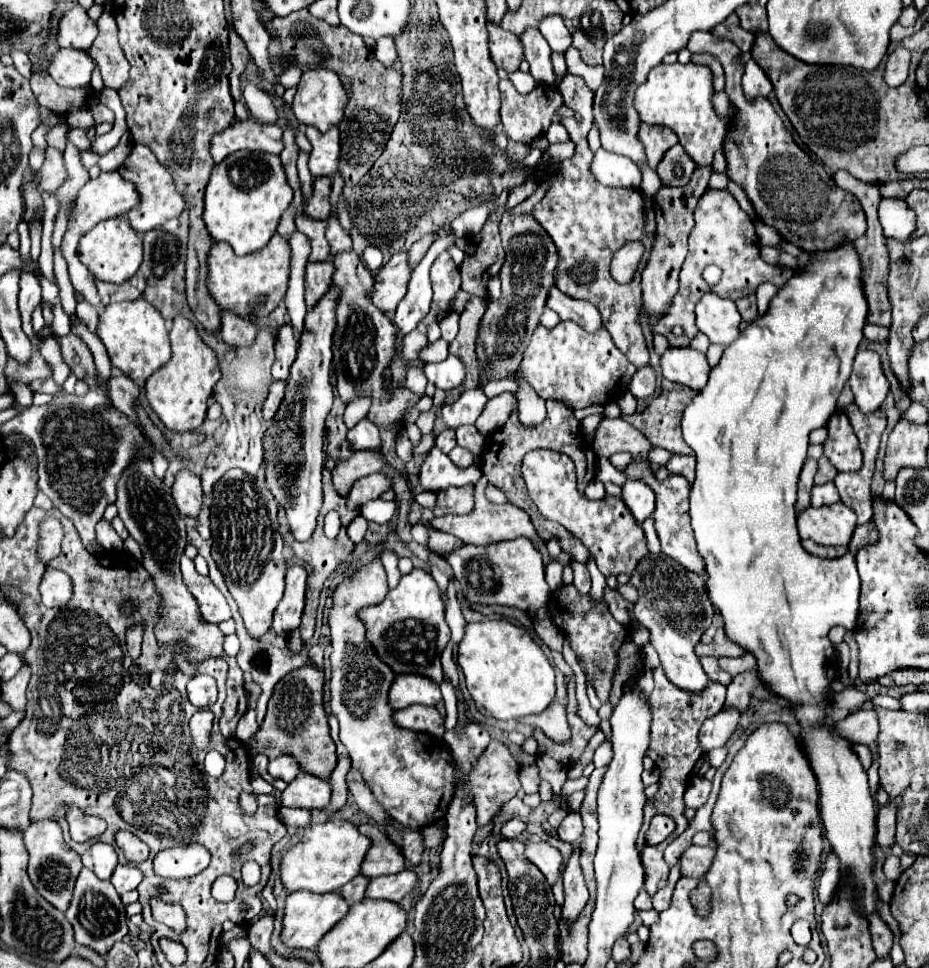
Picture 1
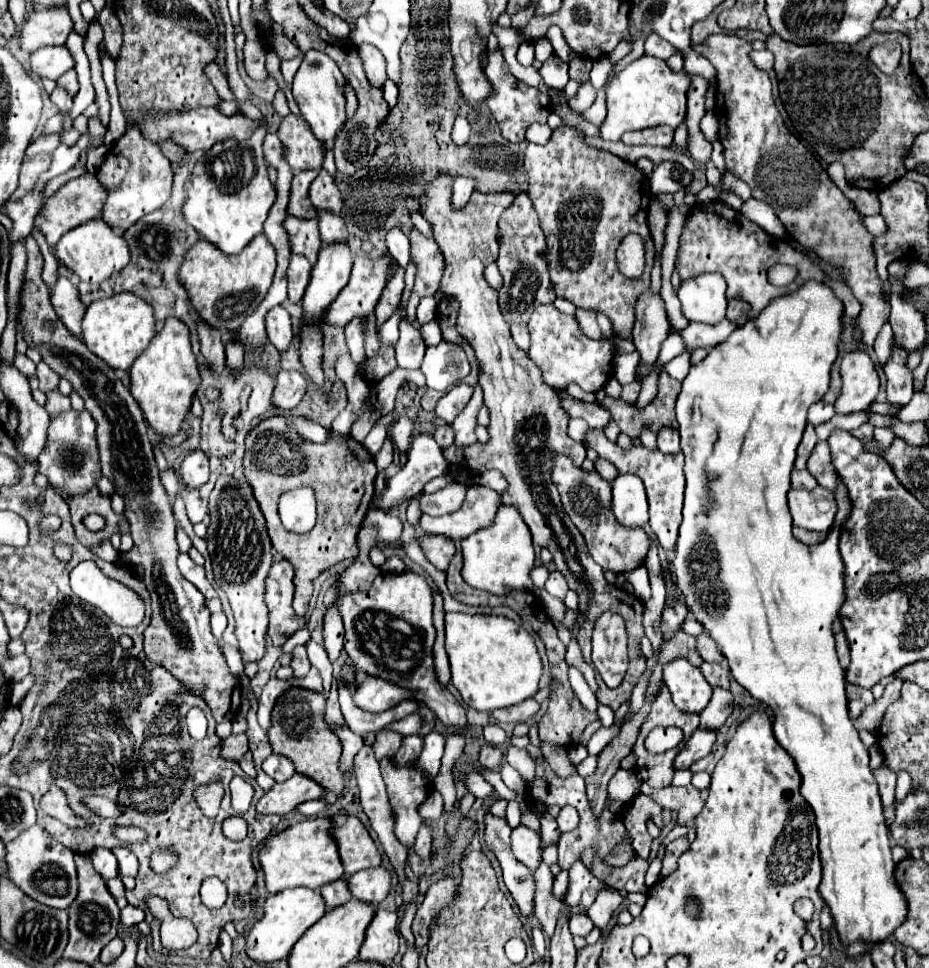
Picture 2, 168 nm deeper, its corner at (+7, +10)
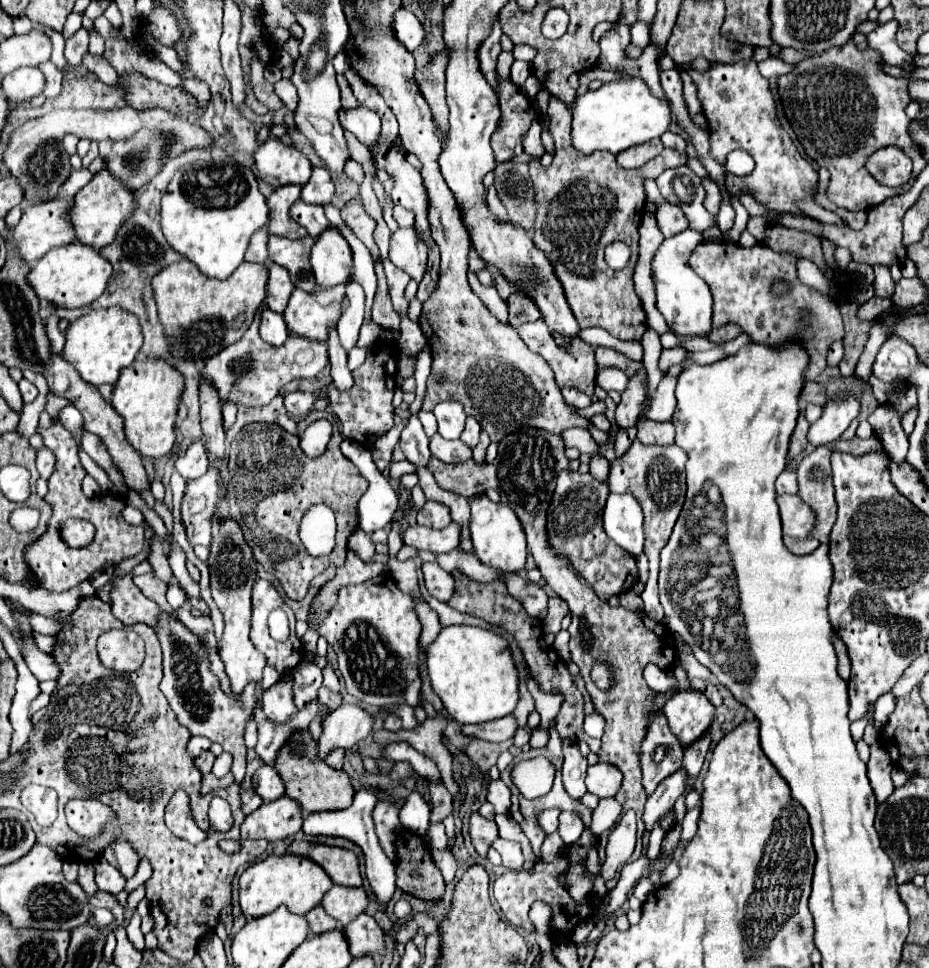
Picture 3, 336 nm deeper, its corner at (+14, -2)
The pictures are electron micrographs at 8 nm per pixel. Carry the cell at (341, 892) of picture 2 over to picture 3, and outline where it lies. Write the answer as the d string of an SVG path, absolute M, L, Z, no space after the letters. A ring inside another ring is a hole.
M316 906L314 910L310 910L306 914L306 920L308 920L308 926L310 926L310 932L312 934L324 934L324 932L330 932L334 928L338 928L338 922L332 922L332 918L328 918L320 906Z

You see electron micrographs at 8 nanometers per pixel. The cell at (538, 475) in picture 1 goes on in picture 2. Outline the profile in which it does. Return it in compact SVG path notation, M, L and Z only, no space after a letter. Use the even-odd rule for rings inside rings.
M555 454L551 468L551 482L557 486L563 508L571 516L571 522L583 534L589 546L589 554L603 570L627 572L641 566L649 550L649 538L643 528L629 528L617 522L611 510L611 484L607 480L603 480L597 472L585 472L577 468L567 456Z

